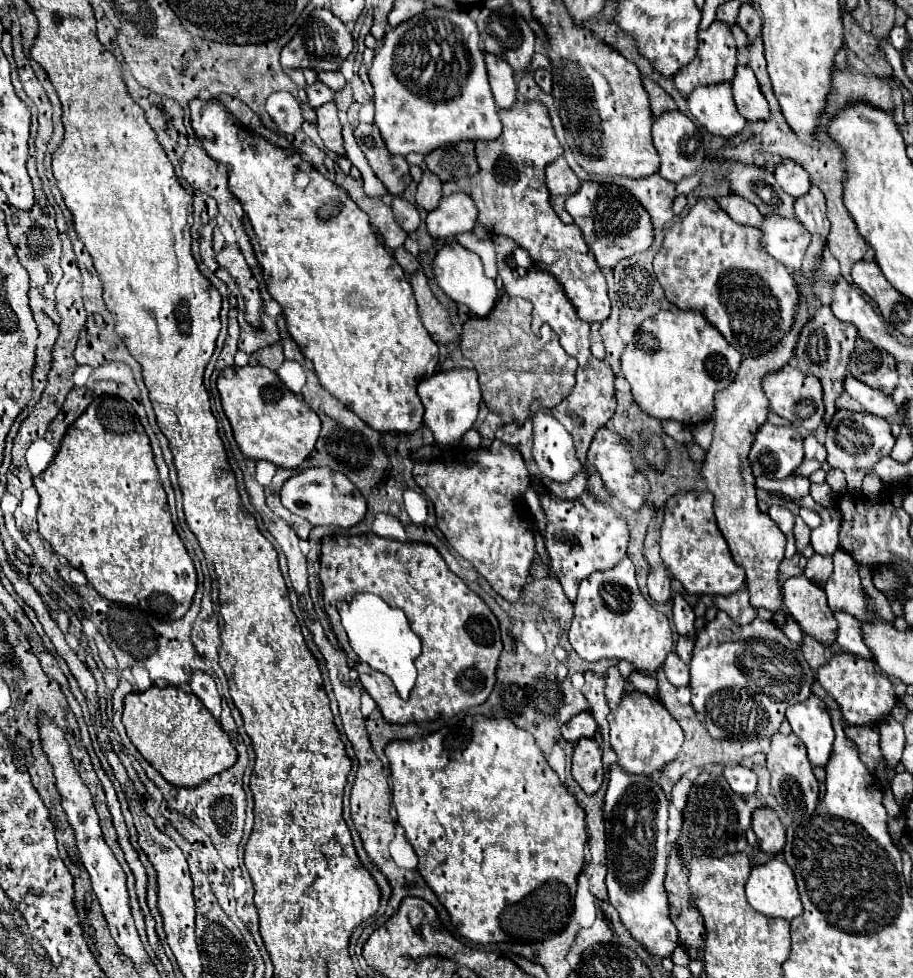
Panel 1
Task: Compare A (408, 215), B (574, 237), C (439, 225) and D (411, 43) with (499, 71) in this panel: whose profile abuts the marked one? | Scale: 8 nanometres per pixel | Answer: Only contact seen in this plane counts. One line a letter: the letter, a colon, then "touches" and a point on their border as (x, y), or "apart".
A: apart
B: touches (508, 108)
C: apart
D: touches (489, 83)

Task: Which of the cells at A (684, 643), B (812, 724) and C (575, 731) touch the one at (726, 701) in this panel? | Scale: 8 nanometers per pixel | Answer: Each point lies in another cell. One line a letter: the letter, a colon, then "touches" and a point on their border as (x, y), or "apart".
A: touches (692, 650)
B: touches (796, 704)
C: apart

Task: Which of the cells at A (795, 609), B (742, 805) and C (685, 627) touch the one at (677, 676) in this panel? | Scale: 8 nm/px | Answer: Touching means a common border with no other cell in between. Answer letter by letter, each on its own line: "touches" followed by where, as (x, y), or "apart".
A: apart
B: apart
C: apart

